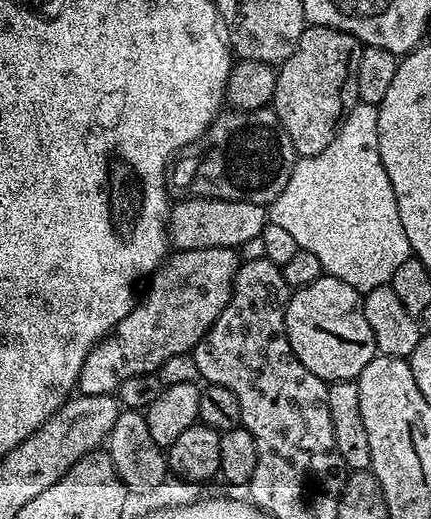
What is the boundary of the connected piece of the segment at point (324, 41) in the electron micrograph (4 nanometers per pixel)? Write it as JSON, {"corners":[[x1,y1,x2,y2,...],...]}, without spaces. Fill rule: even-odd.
{"corners":[[308,25,289,56,278,67,271,106,281,120,299,158,316,158,339,134,347,113,359,101,357,64,364,45,349,32]]}

